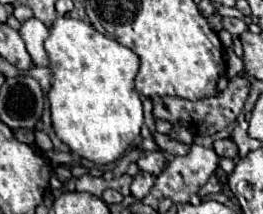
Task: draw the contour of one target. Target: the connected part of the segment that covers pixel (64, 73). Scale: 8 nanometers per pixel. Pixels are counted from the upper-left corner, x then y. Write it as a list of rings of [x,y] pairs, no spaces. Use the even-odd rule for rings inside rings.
[[[58,17],[44,43],[50,57],[52,86],[48,91],[54,131],[76,155],[106,165],[116,161],[140,135],[144,123],[142,101],[134,89],[138,55],[114,39],[104,37],[92,25]]]

